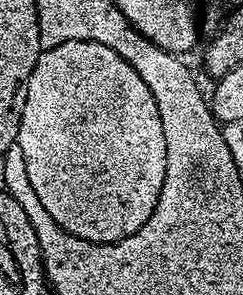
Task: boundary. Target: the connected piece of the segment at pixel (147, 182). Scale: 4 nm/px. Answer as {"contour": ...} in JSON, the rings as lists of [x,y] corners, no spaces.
{"contour":[[[62,42],[62,46],[45,48],[41,51],[38,62],[34,66],[34,74],[30,74],[30,82],[26,90],[26,106],[22,106],[22,118],[18,126],[16,142],[22,146],[22,158],[26,158],[26,175],[30,177],[30,186],[34,186],[34,194],[38,194],[38,202],[46,206],[46,214],[58,222],[64,232],[74,234],[91,244],[116,244],[122,238],[130,238],[154,214],[154,206],[158,206],[158,198],[162,194],[162,182],[166,178],[166,134],[162,134],[162,114],[158,114],[158,102],[154,102],[154,94],[150,94],[150,86],[142,82],[142,77],[121,58],[110,46],[102,46],[102,42]]]}

